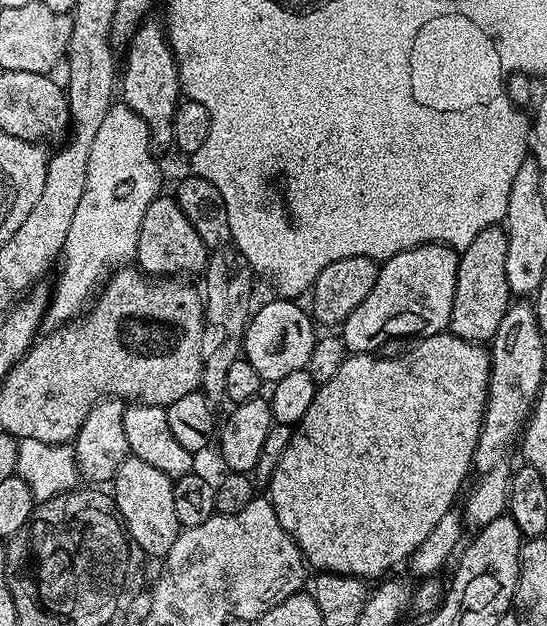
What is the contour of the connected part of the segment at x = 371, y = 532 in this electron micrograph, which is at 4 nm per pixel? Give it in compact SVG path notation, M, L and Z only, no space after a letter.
M451 332L421 337L416 344L413 350L408 350L397 358L376 358L380 356L375 353L352 354L344 361L342 368L338 368L338 373L317 389L314 404L306 408L306 416L302 416L302 420L296 423L290 444L286 444L286 452L282 452L282 460L278 460L272 473L272 480L267 483L266 490L269 490L267 493L278 516L278 524L282 524L282 528L286 528L288 535L296 541L298 548L304 554L305 562L313 571L349 574L365 580L383 579L392 572L387 570L394 569L399 562L407 563L411 559L412 553L420 547L422 540L430 536L434 524L438 524L438 520L442 520L442 516L446 516L446 512L457 505L469 481L484 419L484 405L488 400L489 351L481 343L467 342Z

